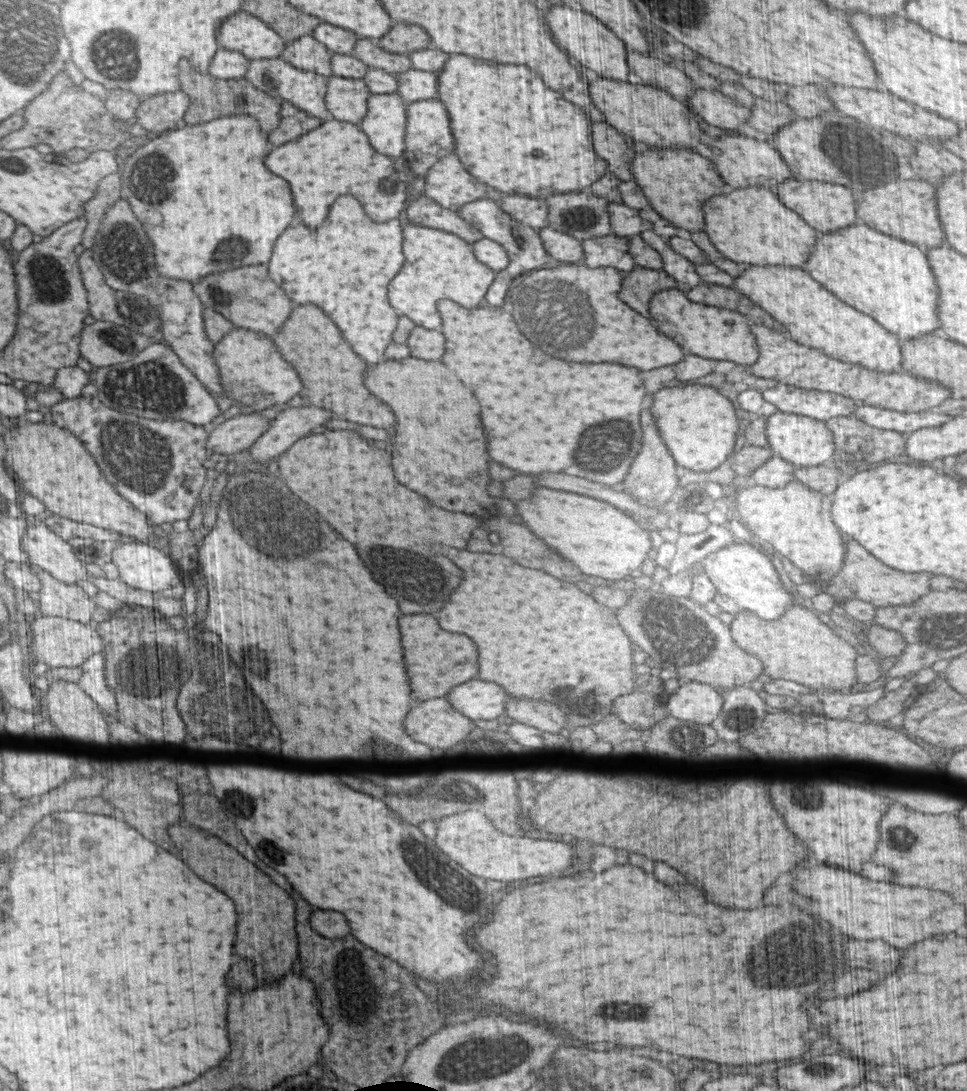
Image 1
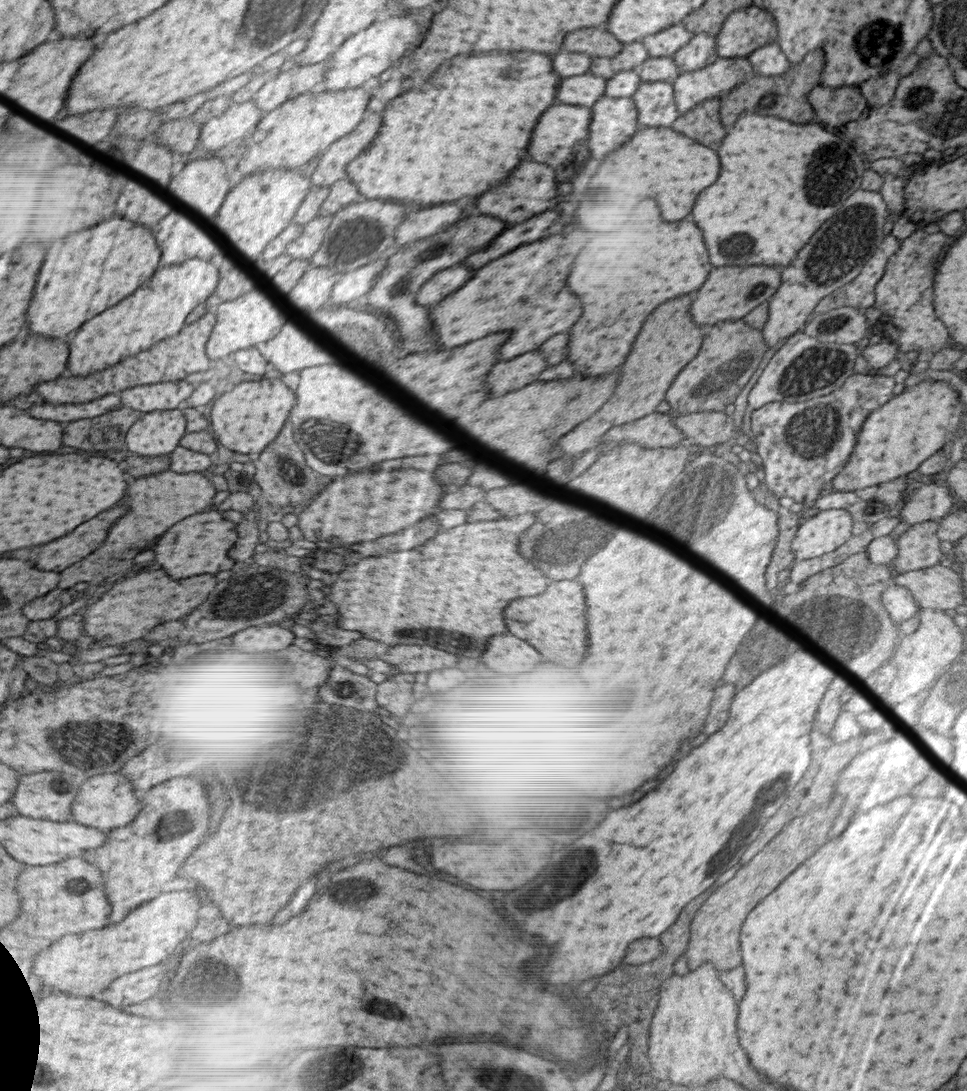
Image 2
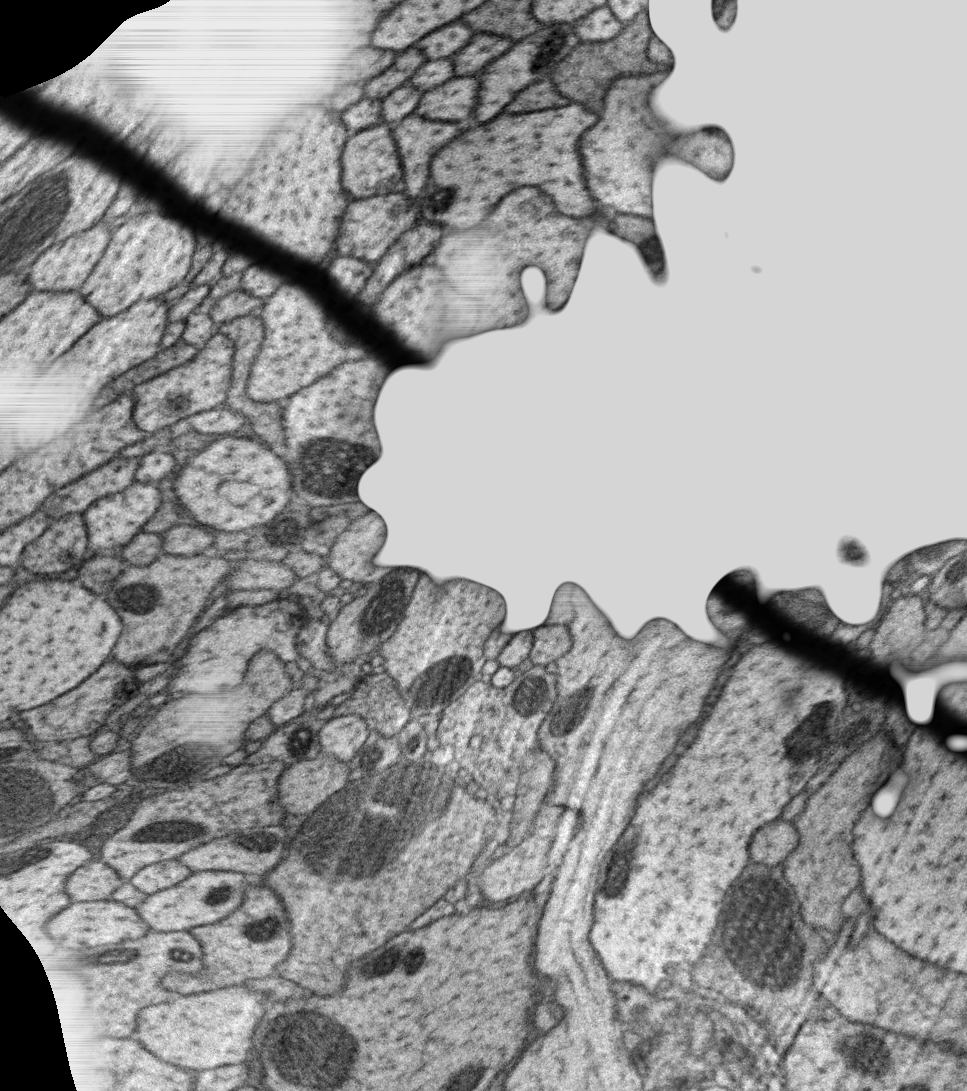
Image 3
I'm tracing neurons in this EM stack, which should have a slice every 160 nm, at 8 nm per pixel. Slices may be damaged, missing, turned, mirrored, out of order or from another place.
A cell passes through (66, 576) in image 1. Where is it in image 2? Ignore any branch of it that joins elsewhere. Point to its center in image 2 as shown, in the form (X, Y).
(932, 502)

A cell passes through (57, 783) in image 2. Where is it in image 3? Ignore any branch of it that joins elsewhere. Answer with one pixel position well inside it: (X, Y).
(157, 877)

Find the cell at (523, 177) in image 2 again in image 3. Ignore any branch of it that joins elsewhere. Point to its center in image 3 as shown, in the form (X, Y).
(368, 228)

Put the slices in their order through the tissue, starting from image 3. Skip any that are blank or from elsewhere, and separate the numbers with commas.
3, 1, 2

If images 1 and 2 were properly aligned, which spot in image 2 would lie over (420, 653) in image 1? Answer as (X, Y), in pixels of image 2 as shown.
(557, 620)

